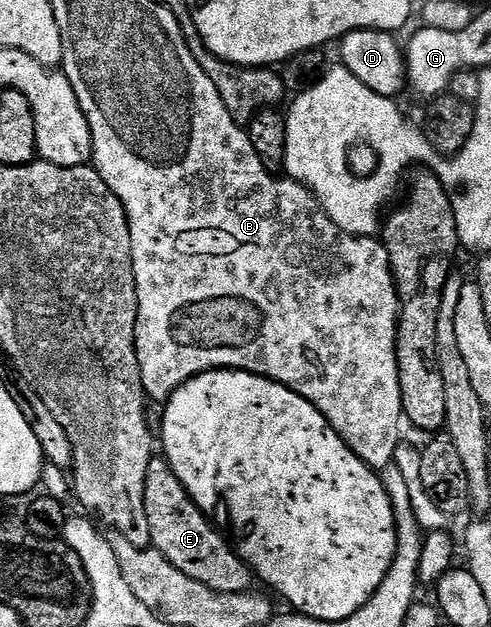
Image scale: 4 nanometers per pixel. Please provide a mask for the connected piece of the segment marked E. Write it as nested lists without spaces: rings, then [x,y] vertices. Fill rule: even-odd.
[[[155,456],[148,464],[148,472],[144,476],[144,512],[148,516],[148,532],[150,533],[150,546],[160,551],[173,566],[180,568],[184,576],[192,580],[200,580],[208,588],[223,594],[224,592],[247,593],[251,589],[252,571],[243,558],[238,555],[237,549],[228,541],[227,535],[221,534],[219,527],[203,514],[202,509],[190,499],[184,484],[172,472],[165,457]]]

